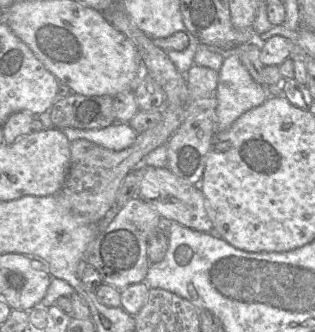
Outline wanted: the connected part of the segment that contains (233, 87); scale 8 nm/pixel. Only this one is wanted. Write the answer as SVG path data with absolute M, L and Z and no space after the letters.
M236 55L224 59L218 74L216 131L224 131L242 114L262 105L268 94L266 87L252 78Z

